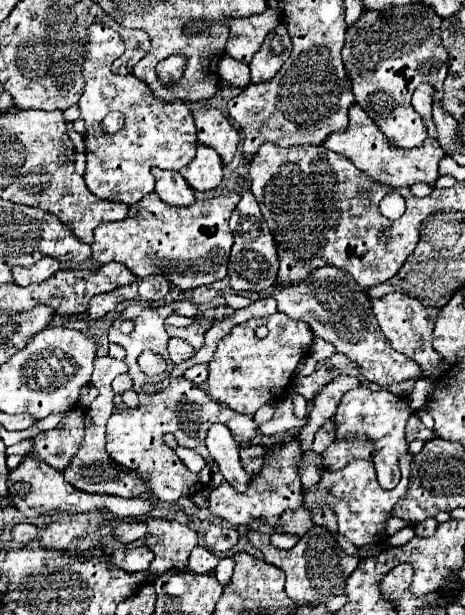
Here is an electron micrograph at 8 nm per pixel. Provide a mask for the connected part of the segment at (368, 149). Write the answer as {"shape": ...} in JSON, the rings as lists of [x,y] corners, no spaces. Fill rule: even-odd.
{"shape":[[[421,84],[413,92],[413,108],[419,114],[423,114],[423,122],[429,130],[429,138],[419,148],[411,148],[411,150],[391,148],[387,138],[381,134],[381,130],[375,126],[375,122],[365,114],[365,110],[359,104],[353,104],[349,108],[349,126],[347,126],[347,130],[329,134],[329,138],[323,142],[323,146],[327,150],[333,150],[333,152],[349,158],[361,172],[365,172],[377,184],[393,186],[393,188],[413,186],[417,182],[435,184],[435,180],[439,178],[439,174],[437,174],[439,160],[445,156],[445,152],[441,150],[441,146],[437,142],[437,130],[435,130],[435,122],[433,122],[433,116],[431,116],[431,104],[433,104],[433,86],[431,84]]]}

